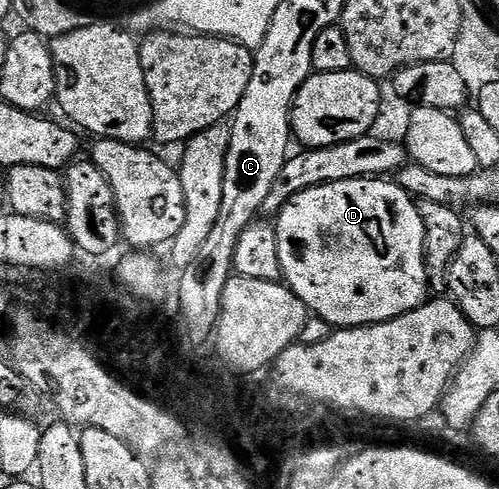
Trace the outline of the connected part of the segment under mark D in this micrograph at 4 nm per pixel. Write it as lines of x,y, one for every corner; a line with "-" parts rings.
366,178
363,180
344,180
334,184
315,186
311,190
303,190
283,206
283,210
275,218
277,237
279,238
279,262
284,283
300,298
310,313
320,316
334,329
362,328
365,324
382,324
388,320
399,318
411,310
424,304
431,289
427,270
425,269
425,231
423,218
419,218
418,201
408,196
399,185
389,178

